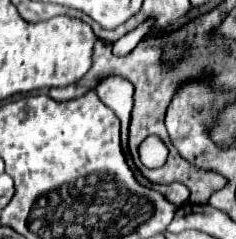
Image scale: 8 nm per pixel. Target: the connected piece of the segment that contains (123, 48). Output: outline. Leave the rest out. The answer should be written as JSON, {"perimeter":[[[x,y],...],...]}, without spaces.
{"perimeter":[[[139,25],[139,27],[131,29],[131,31],[125,33],[119,41],[113,43],[113,53],[117,53],[117,55],[127,55],[127,53],[131,53],[131,49],[137,45],[137,41],[143,39],[147,33],[149,33],[149,29],[147,29],[145,25]]]}

